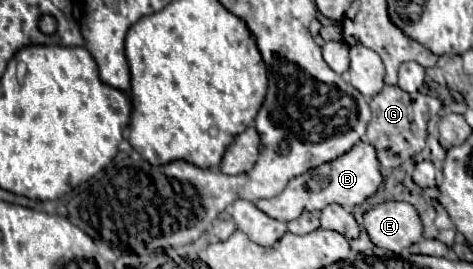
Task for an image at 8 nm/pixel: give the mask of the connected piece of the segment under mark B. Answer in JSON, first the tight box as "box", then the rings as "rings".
{"box":[257,140,383,222],"rings":[[[359,140],[343,156],[339,156],[331,162],[325,162],[301,176],[291,178],[287,188],[279,196],[273,196],[269,200],[259,200],[257,208],[261,208],[265,214],[273,216],[275,220],[289,222],[289,220],[295,220],[297,216],[301,216],[303,210],[315,212],[315,210],[323,210],[329,204],[341,204],[343,208],[357,206],[357,204],[365,202],[369,196],[373,196],[377,192],[377,188],[381,186],[381,182],[383,182],[383,178],[379,172],[379,160],[377,160],[375,146],[365,140]]]}

